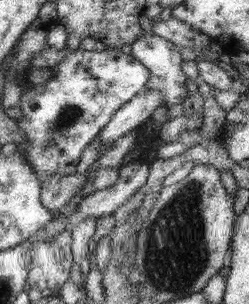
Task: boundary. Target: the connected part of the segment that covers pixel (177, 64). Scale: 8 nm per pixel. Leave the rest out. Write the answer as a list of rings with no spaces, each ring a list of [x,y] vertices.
[[[152,28],[144,32],[131,44],[131,55],[138,59],[150,71],[150,78],[147,82],[147,90],[157,90],[164,95],[165,107],[181,104],[190,95],[185,86],[187,79],[181,71],[183,57],[179,52],[180,46],[167,41],[164,37],[157,35]]]

